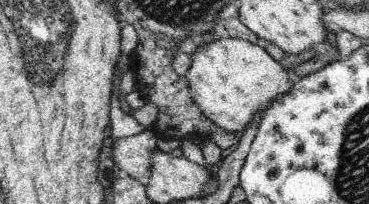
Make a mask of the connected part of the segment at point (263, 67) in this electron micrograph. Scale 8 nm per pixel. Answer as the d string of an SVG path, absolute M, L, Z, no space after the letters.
M223 38L209 44L199 45L198 50L192 54L192 65L186 78L194 102L199 109L223 131L241 135L247 131L254 118L267 109L268 105L280 95L288 92L295 78L291 71L284 69L269 53L258 45L239 38Z

